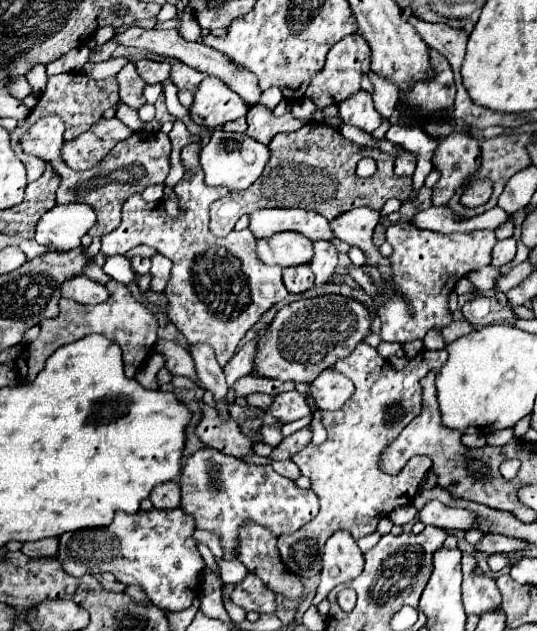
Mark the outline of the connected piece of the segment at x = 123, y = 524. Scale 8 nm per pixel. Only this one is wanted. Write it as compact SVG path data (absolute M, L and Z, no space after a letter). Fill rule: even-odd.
M179 508L139 510L133 516L119 512L111 526L95 530L85 528L59 536L57 560L65 568L65 574L73 578L85 574L101 578L105 572L111 572L119 582L141 586L157 608L167 612L185 610L199 594L201 572L205 566L203 556L195 546L193 530L193 516Z

